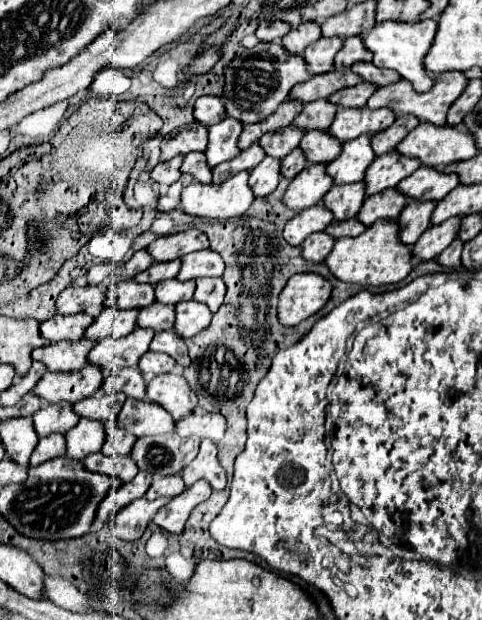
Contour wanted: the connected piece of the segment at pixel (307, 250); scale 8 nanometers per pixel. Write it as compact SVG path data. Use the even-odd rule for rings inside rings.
M325 231L313 233L303 243L303 257L309 261L323 261L327 253L331 253L331 247L335 245L335 237L331 237Z

